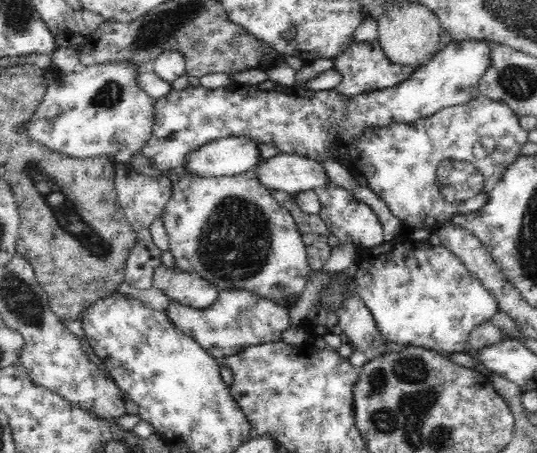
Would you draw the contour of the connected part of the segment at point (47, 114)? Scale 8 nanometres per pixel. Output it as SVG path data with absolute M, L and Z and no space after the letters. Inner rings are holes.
M115 60L83 66L81 70L61 74L59 80L52 82L47 88L44 100L30 123L29 136L43 143L51 151L58 151L77 159L106 155L113 164L131 163L132 155L141 155L141 147L148 141L155 124L152 109L155 100L139 87L138 76L141 72L142 65L133 60Z

